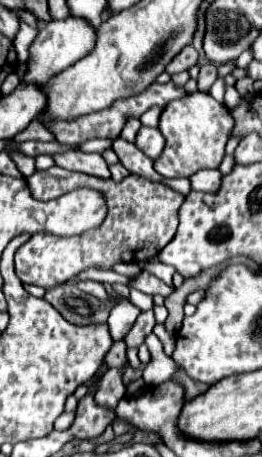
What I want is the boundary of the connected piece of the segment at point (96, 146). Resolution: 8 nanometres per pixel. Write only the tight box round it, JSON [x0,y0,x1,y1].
[76,140,112,152]

